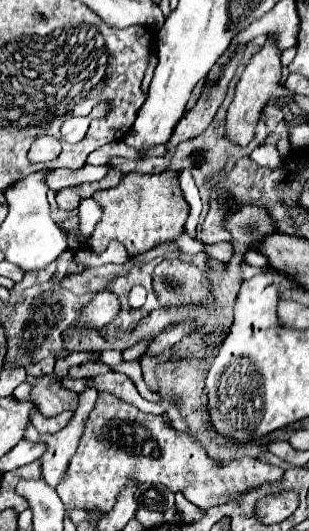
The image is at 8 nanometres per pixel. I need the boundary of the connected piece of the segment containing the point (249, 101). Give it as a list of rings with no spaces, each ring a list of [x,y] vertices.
[[[269,36],[267,42],[259,48],[259,52],[253,54],[253,58],[247,62],[241,80],[237,82],[235,98],[227,110],[227,138],[229,140],[233,140],[239,146],[247,146],[251,142],[255,126],[261,116],[261,110],[267,104],[267,100],[273,94],[287,92],[285,88],[281,88],[279,82],[281,82],[281,50],[277,48],[277,40],[273,36]]]

